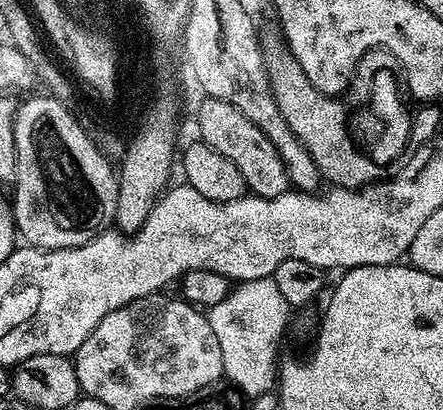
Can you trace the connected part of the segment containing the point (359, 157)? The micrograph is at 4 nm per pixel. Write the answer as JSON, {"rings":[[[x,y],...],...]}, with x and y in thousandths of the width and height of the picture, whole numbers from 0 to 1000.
{"rings":[[[634,102],[603,112],[596,124],[600,146],[600,180],[609,188],[609,215],[619,229],[623,256],[650,295],[650,315],[695,363],[704,393],[713,393],[718,420],[729,439],[743,441],[754,456],[831,456],[847,444],[849,405],[835,378],[824,366],[808,368],[808,349],[790,332],[790,310],[781,302],[781,288],[790,271],[763,237],[747,237],[722,227],[686,188],[686,168],[657,139]]]}

